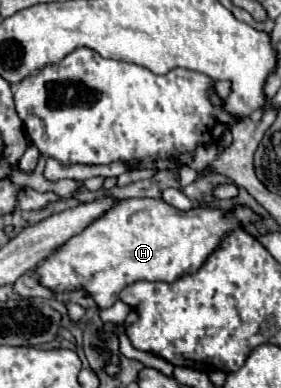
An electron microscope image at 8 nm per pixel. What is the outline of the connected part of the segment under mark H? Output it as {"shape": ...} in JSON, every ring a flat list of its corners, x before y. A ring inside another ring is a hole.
{"shape":[[128,198,116,202,80,234,44,258,34,268,34,274,52,292,82,290,94,300,118,300,122,288,136,280,176,282,184,274,196,272,230,230,238,228,240,222,254,220,258,216,242,206,228,214,206,206,180,212,164,200]]}

